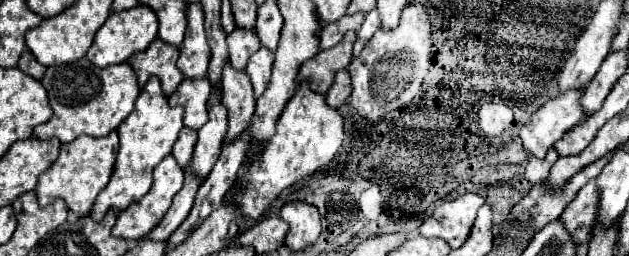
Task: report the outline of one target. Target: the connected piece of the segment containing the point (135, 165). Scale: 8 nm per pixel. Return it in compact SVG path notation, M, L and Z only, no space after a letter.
M151 77L147 85L141 89L133 113L119 125L119 151L117 161L113 167L113 175L107 183L107 187L97 195L95 205L89 213L89 217L99 223L109 209L123 211L131 203L139 201L153 183L153 167L171 153L173 143L177 141L177 135L183 127L183 109L181 107L169 107L167 97L161 91L161 83L157 77Z

